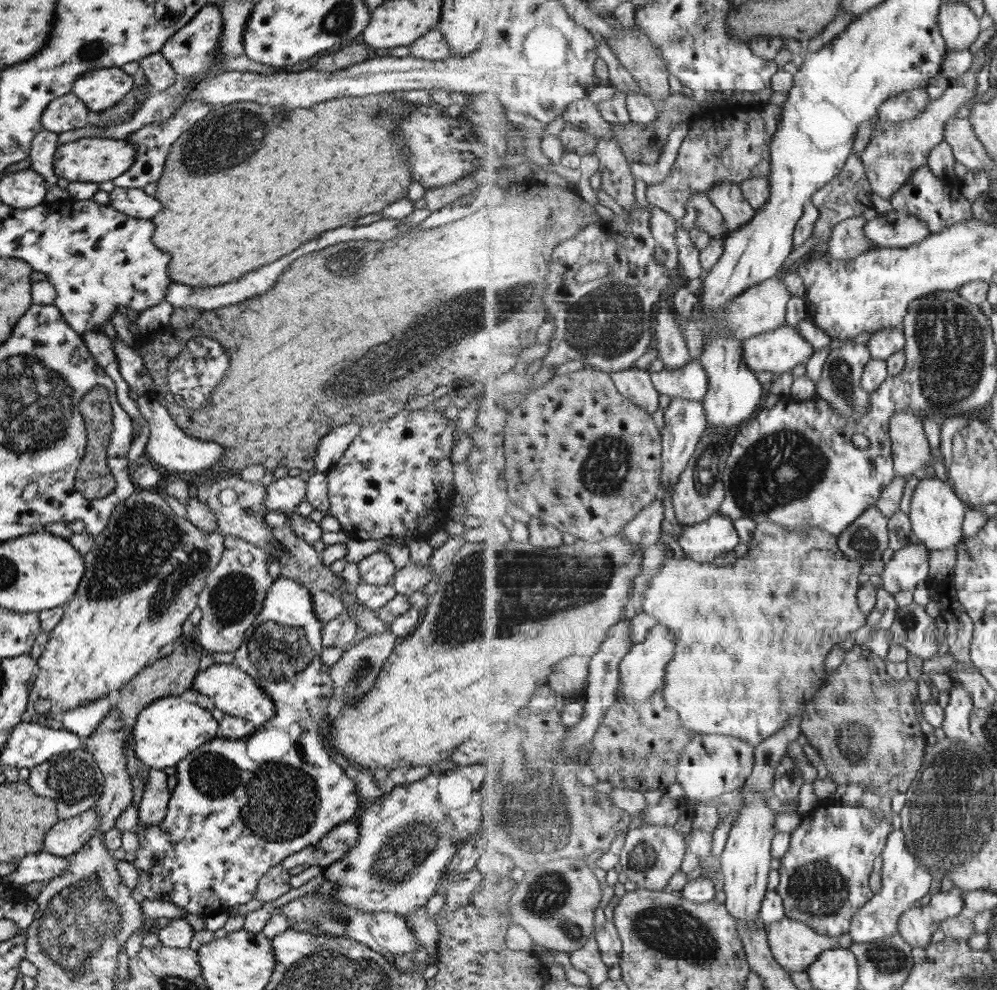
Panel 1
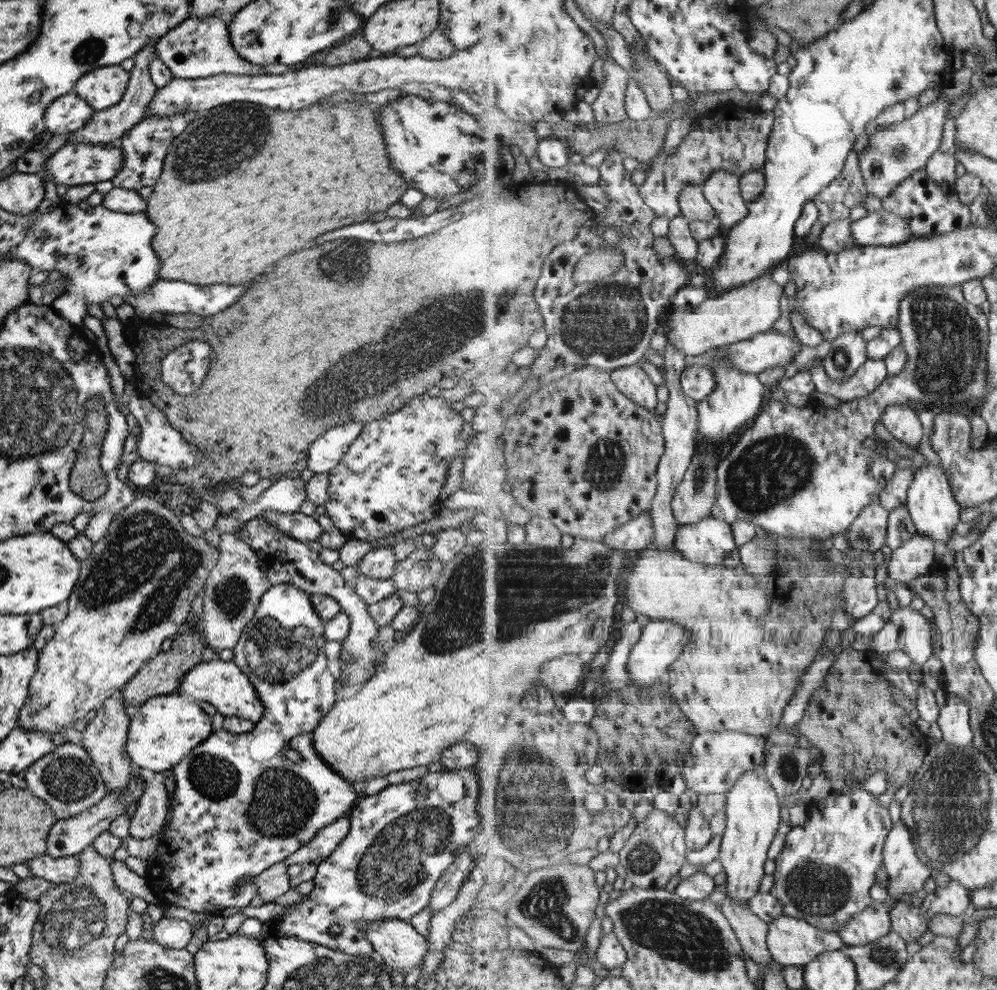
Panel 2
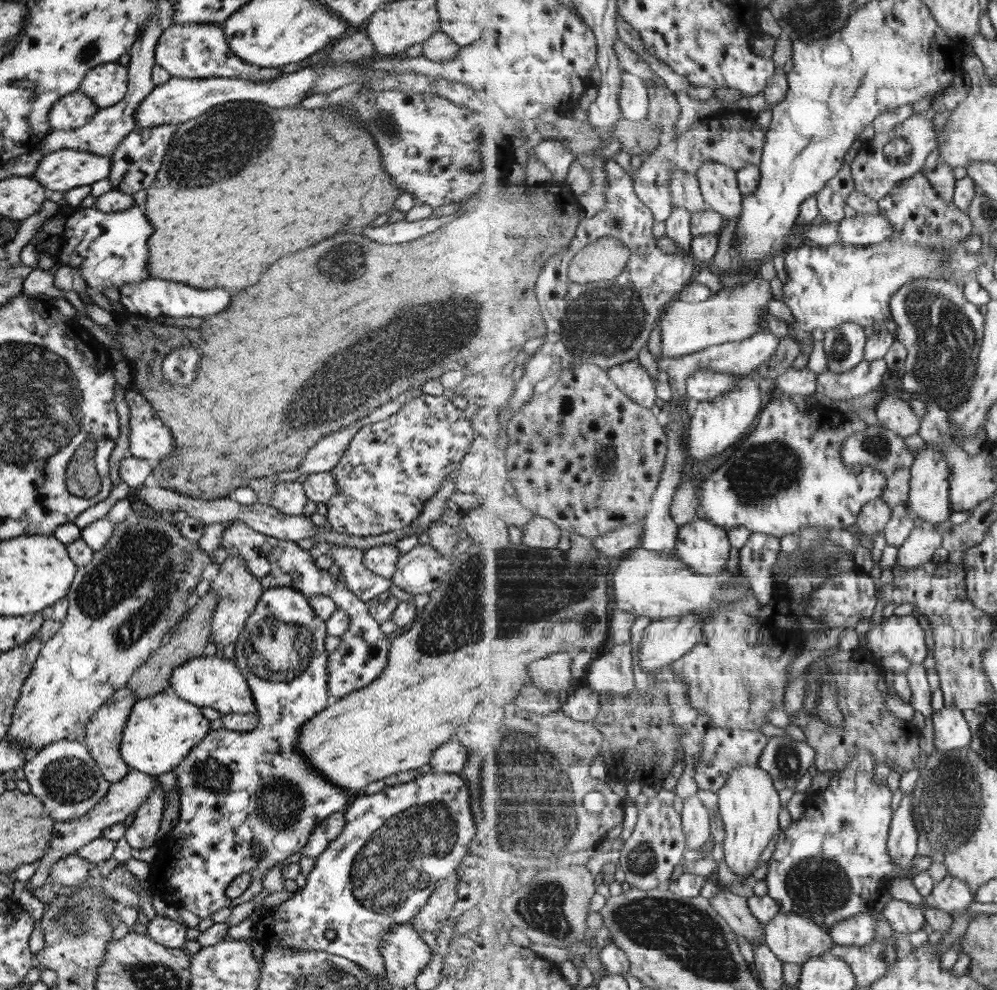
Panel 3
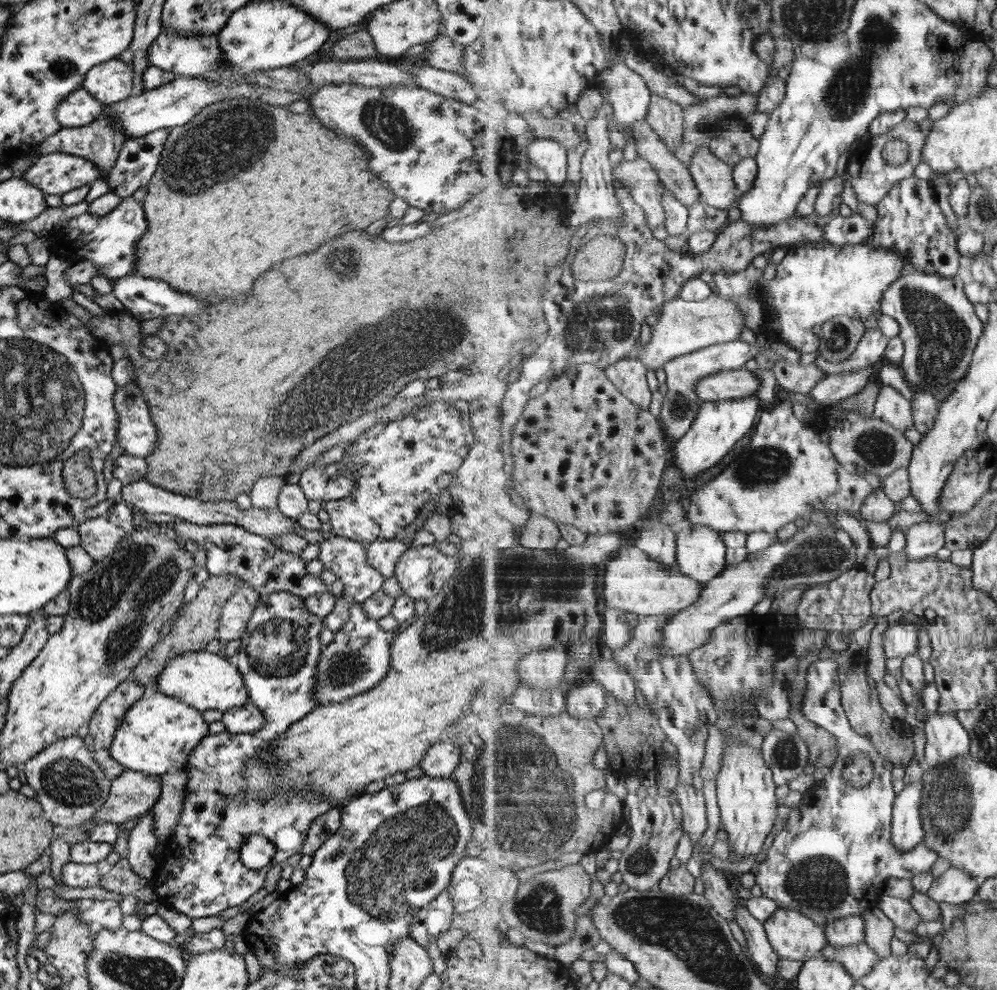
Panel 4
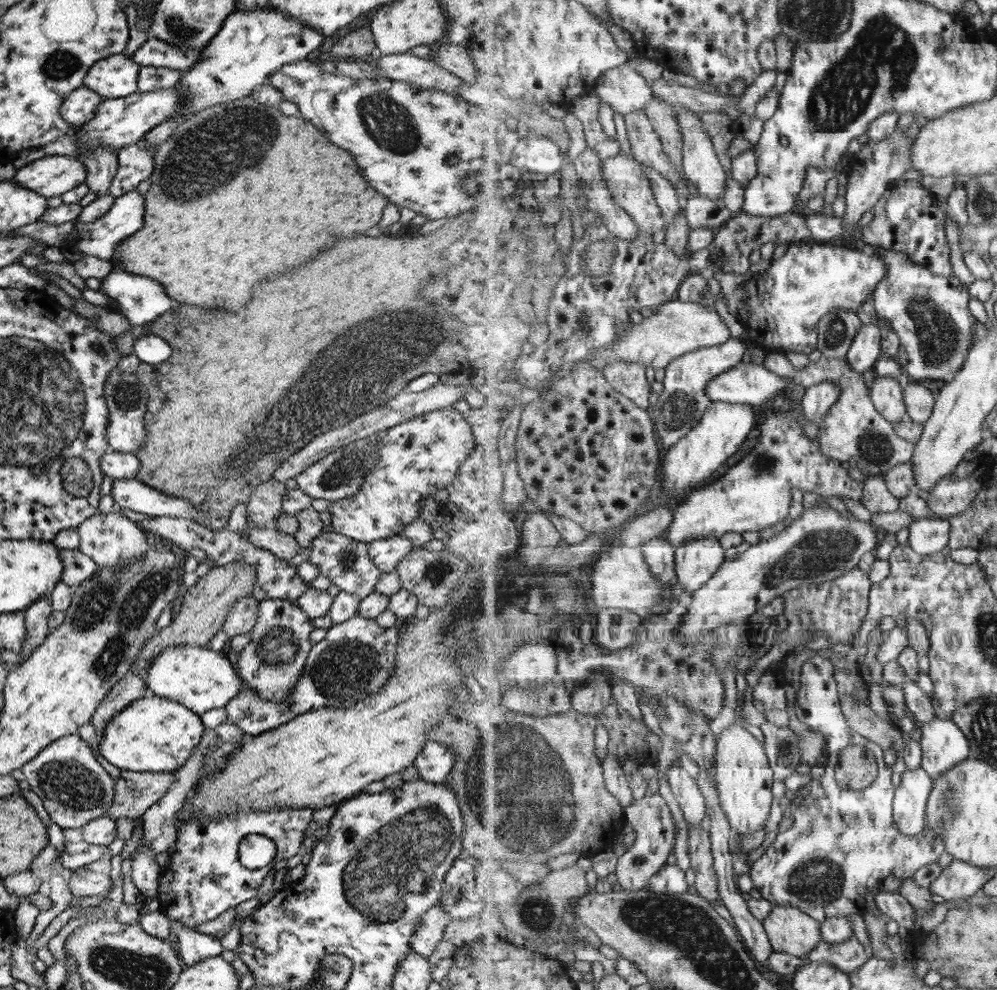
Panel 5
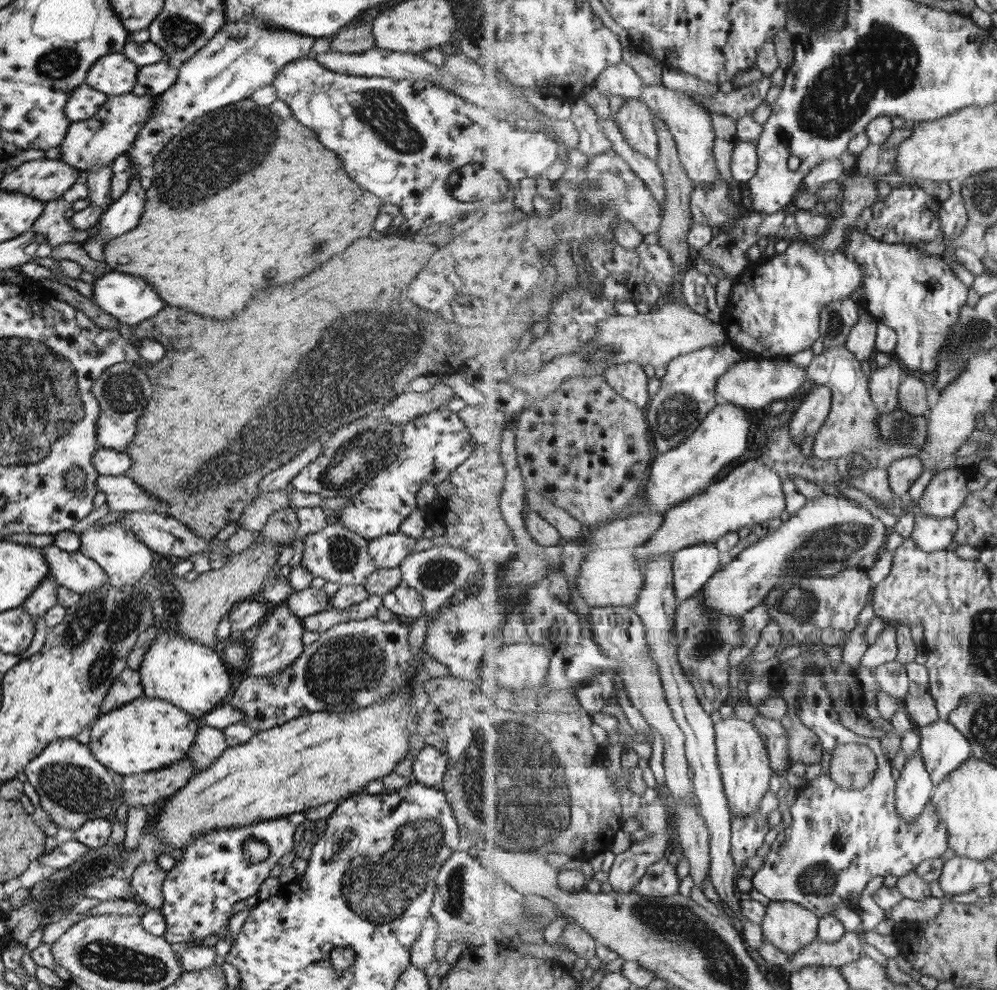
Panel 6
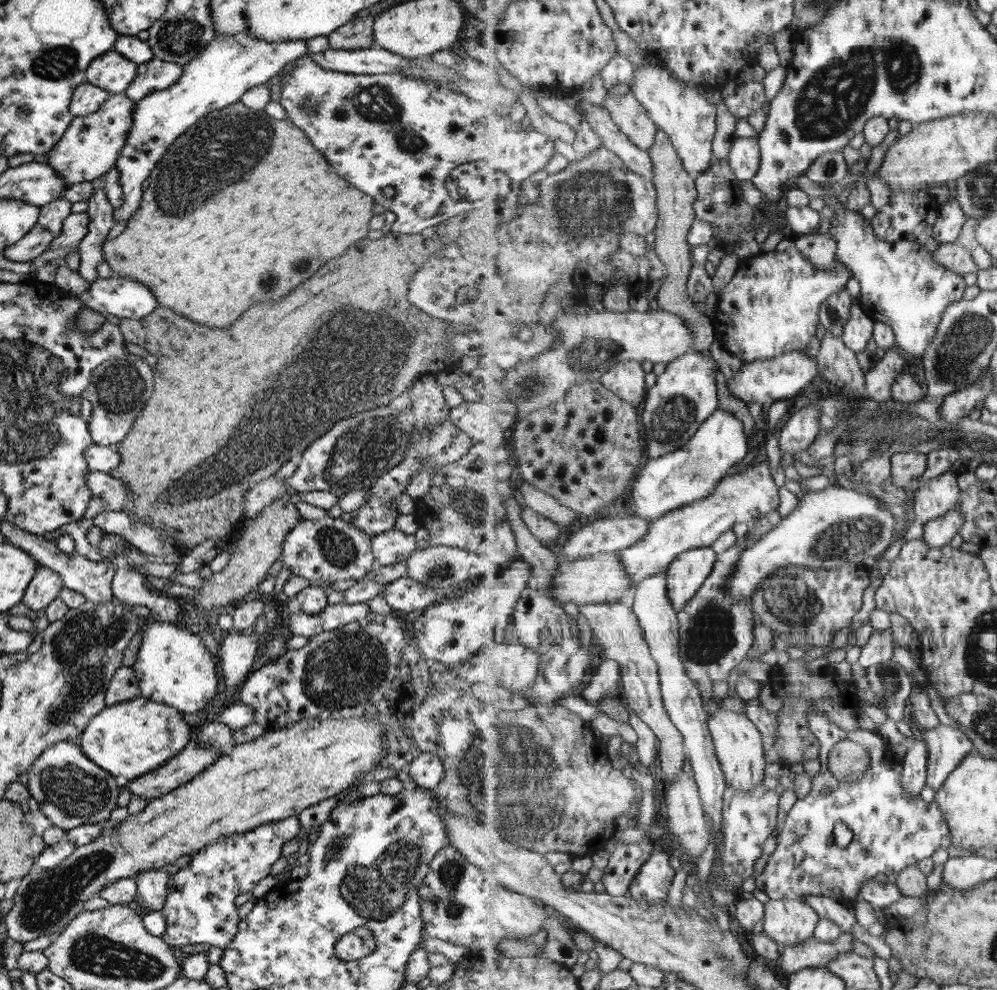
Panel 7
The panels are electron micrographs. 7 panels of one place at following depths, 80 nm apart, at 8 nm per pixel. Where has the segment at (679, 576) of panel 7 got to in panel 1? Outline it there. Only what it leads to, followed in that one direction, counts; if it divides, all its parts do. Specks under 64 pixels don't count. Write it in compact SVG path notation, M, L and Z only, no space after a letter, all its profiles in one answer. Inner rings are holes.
M719 512L705 522L684 526L678 544L687 558L711 564L723 552L735 550L740 541L733 519Z

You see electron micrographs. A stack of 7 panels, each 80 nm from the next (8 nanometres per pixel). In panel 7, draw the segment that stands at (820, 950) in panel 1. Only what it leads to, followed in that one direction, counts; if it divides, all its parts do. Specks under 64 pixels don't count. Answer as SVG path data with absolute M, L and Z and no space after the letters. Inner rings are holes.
M771 899L766 902L763 933L782 948L799 946L813 938L819 924L819 914L797 899Z

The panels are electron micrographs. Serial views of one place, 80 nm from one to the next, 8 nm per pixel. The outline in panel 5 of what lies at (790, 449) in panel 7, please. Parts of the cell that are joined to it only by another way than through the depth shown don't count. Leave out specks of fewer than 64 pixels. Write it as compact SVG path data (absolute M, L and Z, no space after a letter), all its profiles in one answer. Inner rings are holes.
M822 382L805 390L801 405L804 418L809 422L821 424L823 415L839 400L841 392L834 382Z

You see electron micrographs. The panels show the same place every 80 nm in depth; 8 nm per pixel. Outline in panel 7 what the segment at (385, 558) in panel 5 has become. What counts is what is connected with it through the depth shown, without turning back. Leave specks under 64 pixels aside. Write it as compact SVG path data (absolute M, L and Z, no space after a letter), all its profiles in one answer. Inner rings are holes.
M387 530L369 538L371 554L375 564L380 566L404 562L416 550L416 540L413 535L404 534L399 530Z

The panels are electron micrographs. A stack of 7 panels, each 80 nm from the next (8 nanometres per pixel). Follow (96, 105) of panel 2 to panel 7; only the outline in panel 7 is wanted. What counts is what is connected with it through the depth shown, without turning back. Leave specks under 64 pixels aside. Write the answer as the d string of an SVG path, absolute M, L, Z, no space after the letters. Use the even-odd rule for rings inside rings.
M111 50L90 60L83 73L85 82L114 95L123 93L129 86L136 73L136 64Z

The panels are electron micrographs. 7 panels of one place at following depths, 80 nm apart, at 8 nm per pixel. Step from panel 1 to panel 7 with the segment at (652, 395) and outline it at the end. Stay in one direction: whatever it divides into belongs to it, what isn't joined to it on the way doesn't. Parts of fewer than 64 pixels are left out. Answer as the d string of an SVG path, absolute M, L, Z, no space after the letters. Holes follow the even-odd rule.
M621 361L612 365L600 379L605 386L636 407L643 405L648 388L645 384L645 370L639 361Z

